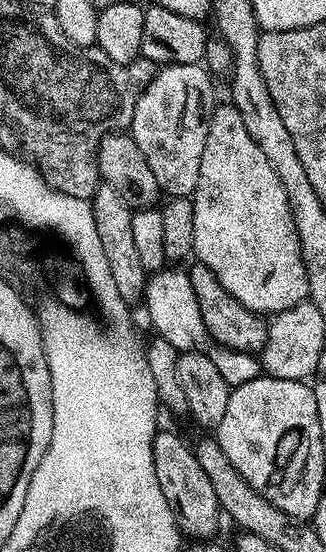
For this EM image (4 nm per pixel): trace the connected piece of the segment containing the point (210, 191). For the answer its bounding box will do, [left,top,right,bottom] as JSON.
[191,101,308,317]

